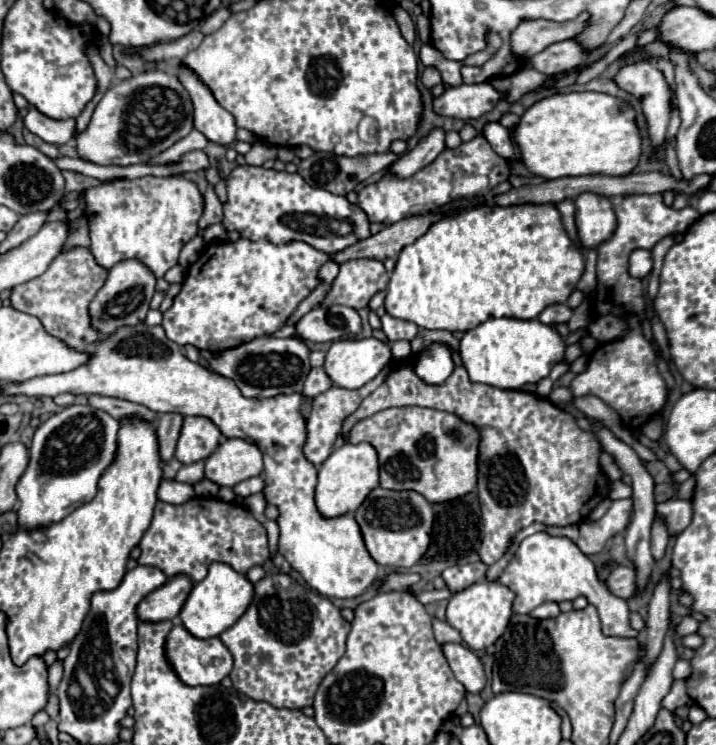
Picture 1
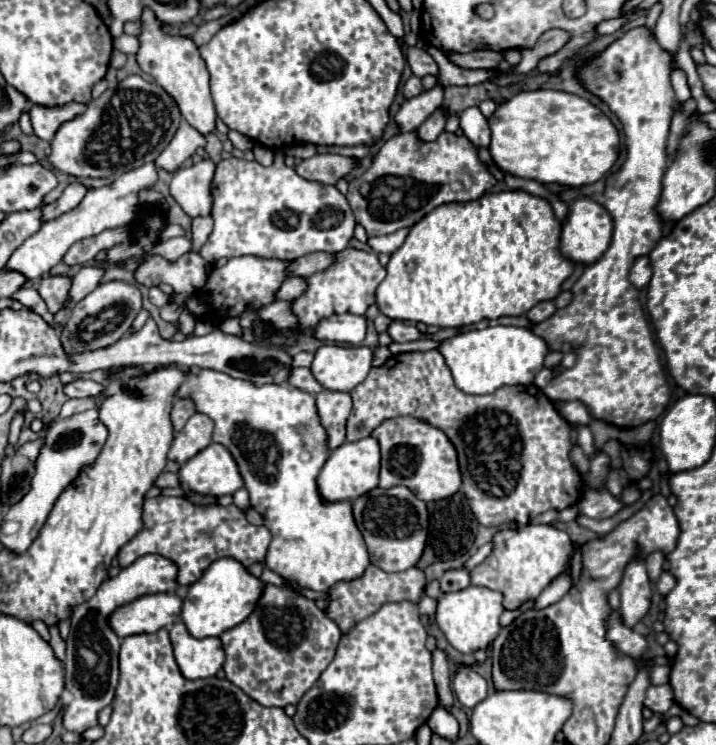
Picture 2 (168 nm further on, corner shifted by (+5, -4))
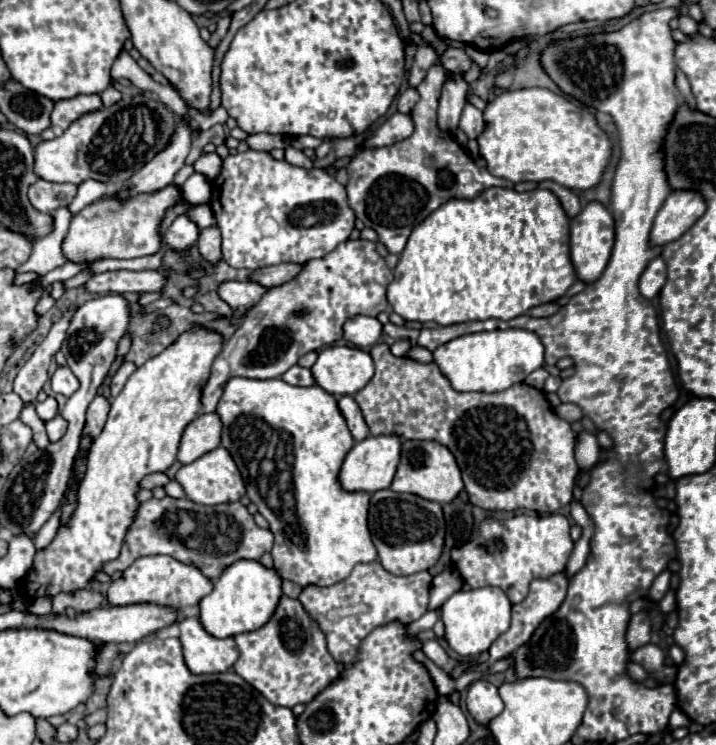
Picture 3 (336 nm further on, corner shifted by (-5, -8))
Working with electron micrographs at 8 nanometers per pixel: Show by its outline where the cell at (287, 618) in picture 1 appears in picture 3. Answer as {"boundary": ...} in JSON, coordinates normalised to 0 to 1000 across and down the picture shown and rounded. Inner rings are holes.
{"boundary":[[[402,800],[391,803],[385,821],[366,843],[332,851],[327,859],[335,872],[327,902],[385,948],[408,950],[413,945],[433,945],[475,902],[472,889],[455,870],[447,838],[425,819],[419,805]]]}

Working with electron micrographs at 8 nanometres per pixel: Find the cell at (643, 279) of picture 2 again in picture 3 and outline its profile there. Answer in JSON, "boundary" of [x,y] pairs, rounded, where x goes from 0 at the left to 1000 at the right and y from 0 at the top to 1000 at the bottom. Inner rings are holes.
{"boundary":[[[913,346],[894,370],[894,392],[902,400],[913,400],[930,379],[930,357],[925,346]]]}

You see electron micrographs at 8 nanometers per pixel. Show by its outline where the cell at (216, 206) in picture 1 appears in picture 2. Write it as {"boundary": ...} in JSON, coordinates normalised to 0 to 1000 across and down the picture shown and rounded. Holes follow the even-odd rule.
{"boundary":[[[279,290],[268,295],[268,330],[277,336],[288,328],[291,317],[296,311],[296,293],[293,290]]]}

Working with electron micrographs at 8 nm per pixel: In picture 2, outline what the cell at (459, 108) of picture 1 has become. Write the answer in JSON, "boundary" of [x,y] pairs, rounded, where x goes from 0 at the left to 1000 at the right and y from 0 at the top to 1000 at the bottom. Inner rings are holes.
{"boundary":[[[612,113],[609,118],[589,123],[587,129],[567,134],[559,148],[550,153],[550,164],[559,177],[581,174],[609,145],[619,140],[620,118]]]}

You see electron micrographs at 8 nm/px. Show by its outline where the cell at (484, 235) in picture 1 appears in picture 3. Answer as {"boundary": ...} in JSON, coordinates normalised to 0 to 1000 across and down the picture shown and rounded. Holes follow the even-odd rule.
{"boundary":[[[679,252],[668,266],[659,268],[642,268],[631,266],[623,274],[617,274],[612,282],[606,282],[589,301],[584,301],[573,319],[570,328],[559,344],[556,357],[550,360],[550,379],[541,387],[541,403],[553,421],[559,421],[564,430],[584,430],[584,432],[609,432],[615,438],[631,438],[631,435],[645,435],[645,432],[659,432],[659,430],[682,430],[682,427],[696,427],[696,430],[715,430],[721,424],[735,421],[740,413],[751,408],[765,408],[779,403],[782,397],[791,395],[791,389],[804,379],[804,365],[796,349],[796,295],[791,285],[785,282],[782,268],[768,258],[768,255],[740,255],[740,258],[721,258],[718,252]]]}

